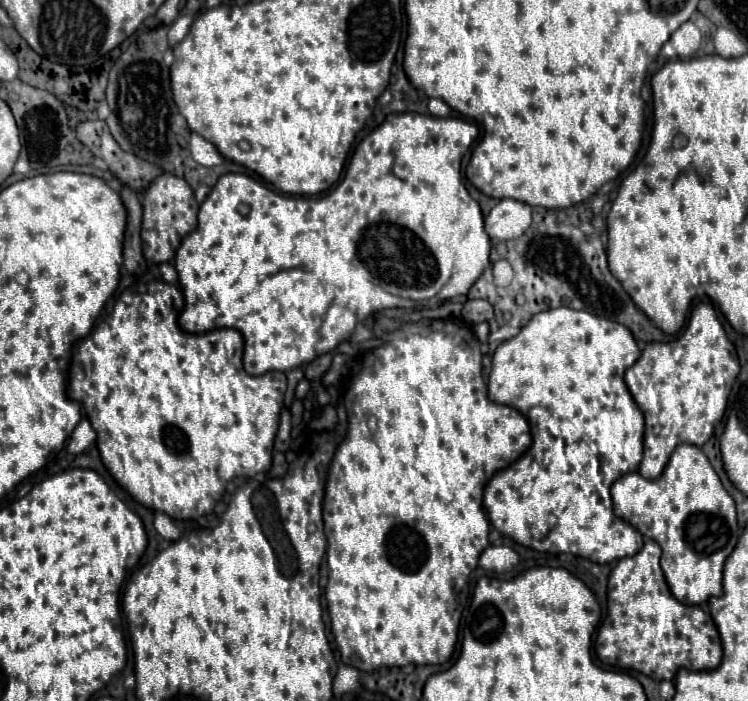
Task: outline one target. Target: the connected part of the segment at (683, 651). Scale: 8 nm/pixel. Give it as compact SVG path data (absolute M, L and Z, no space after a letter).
M645 541L643 549L633 557L623 557L617 561L615 569L609 575L607 585L607 617L595 637L595 653L597 657L615 669L637 669L649 675L655 681L671 681L677 669L713 669L721 663L723 649L717 627L711 615L699 605L683 605L679 603L665 581L665 575L659 567L661 547L655 541Z

